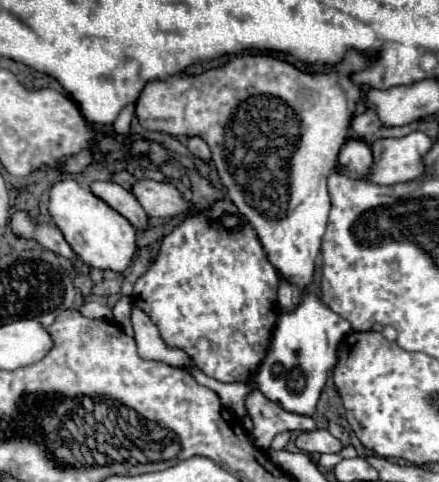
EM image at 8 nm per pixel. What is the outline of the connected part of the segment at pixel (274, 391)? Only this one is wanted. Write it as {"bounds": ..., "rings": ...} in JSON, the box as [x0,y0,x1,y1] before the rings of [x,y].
{"bounds":[256,294,352,418],"rings":[[[312,294],[306,296],[294,312],[278,314],[268,356],[256,374],[258,390],[288,412],[314,418],[318,396],[326,384],[328,372],[336,364],[336,350],[348,332],[352,332],[348,320],[332,312]]]}

